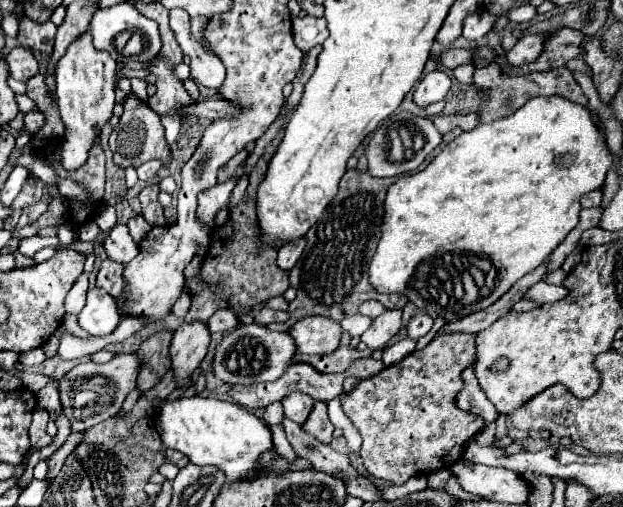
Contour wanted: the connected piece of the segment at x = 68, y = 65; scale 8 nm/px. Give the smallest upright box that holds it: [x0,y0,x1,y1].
[57,34,117,172]

